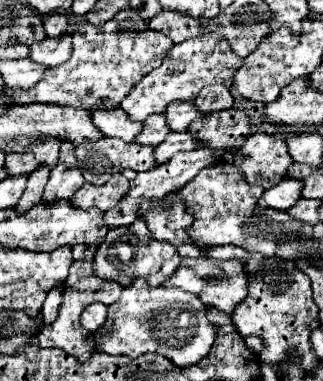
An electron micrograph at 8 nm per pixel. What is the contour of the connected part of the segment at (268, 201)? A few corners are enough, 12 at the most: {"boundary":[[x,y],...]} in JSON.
{"boundary":[[284,177],[258,205],[286,211],[302,197],[304,181]]}

